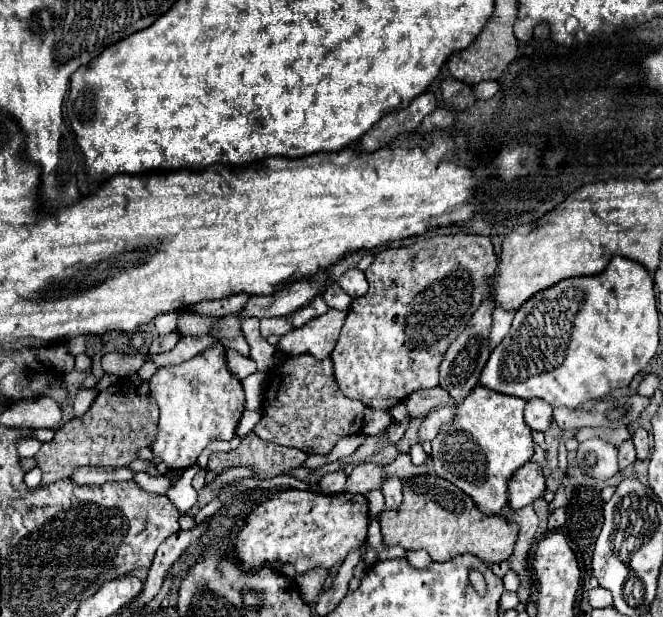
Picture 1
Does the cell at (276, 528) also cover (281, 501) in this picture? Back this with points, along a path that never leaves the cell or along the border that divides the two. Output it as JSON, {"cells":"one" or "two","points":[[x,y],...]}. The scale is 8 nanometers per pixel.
{"cells":"one","points":[[279,515]]}

